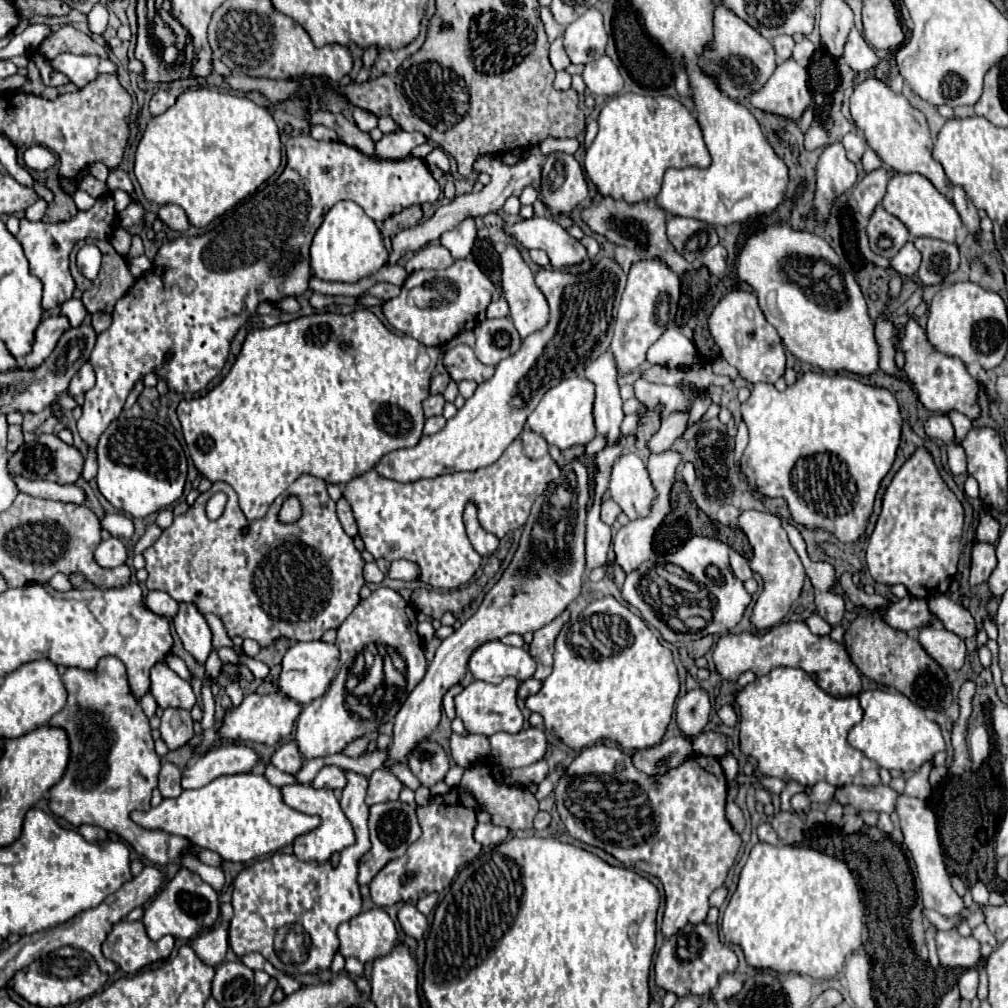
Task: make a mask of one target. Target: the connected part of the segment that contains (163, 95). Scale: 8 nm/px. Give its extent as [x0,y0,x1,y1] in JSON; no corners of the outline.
[150,90,176,116]

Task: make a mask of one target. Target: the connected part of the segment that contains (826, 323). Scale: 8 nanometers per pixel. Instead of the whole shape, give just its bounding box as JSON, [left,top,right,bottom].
[738,222,878,376]

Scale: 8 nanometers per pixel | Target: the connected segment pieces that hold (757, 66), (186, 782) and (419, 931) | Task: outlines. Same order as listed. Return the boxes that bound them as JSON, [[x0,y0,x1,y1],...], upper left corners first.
[[700,6,778,98],[182,744,258,788],[398,904,428,940]]

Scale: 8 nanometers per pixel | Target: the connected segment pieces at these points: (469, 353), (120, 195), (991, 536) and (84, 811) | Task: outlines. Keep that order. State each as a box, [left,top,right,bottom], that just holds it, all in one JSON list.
[[444,344,494,384],[111,189,131,211],[976,514,1000,544],[48,658,192,866]]

